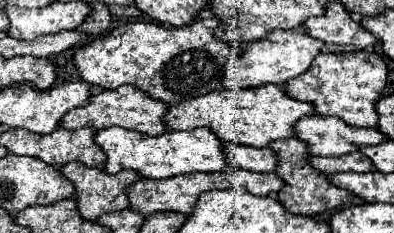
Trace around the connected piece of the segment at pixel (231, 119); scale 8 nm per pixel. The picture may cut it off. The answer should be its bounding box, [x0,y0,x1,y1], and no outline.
[164,85,314,147]

